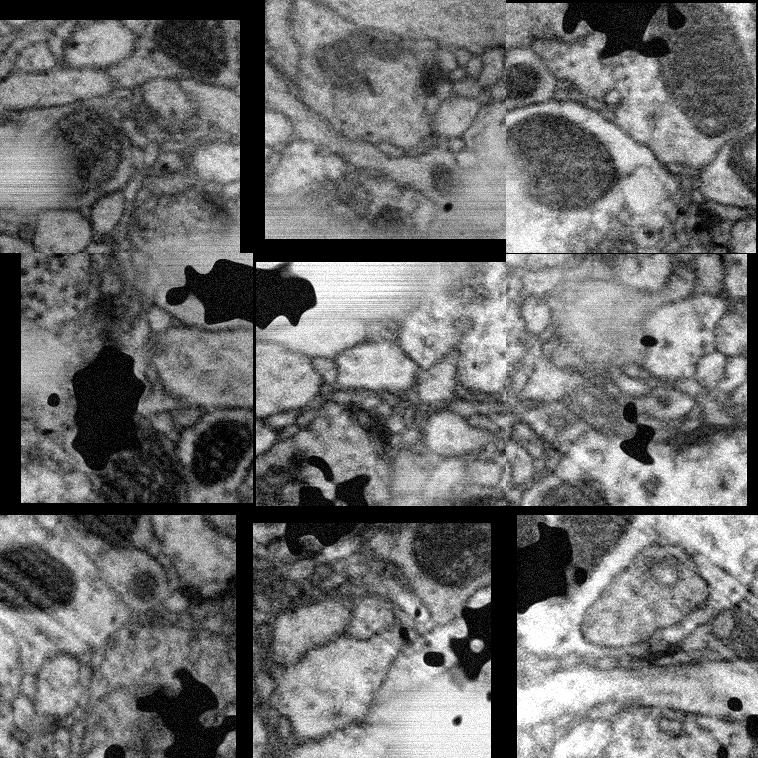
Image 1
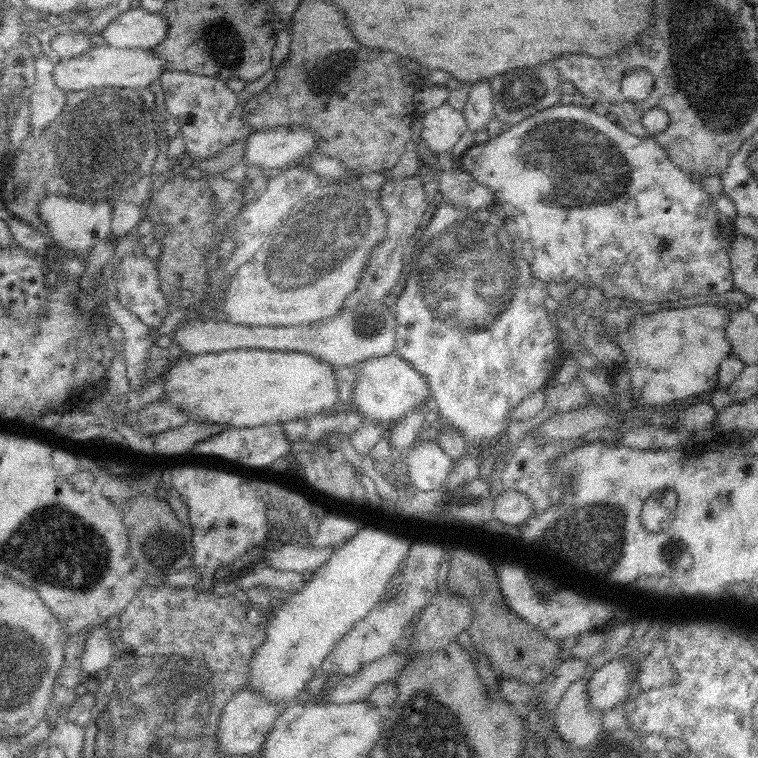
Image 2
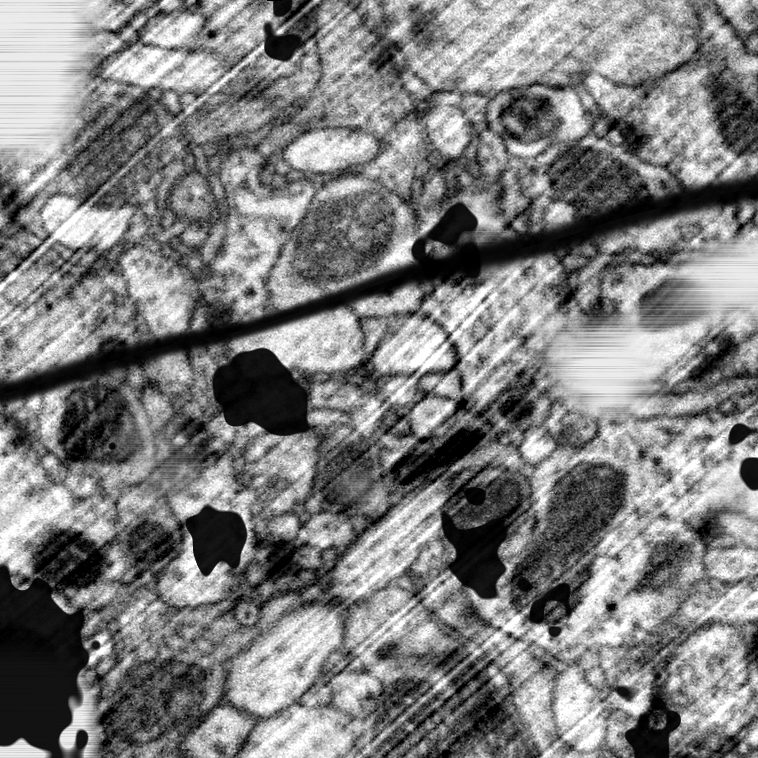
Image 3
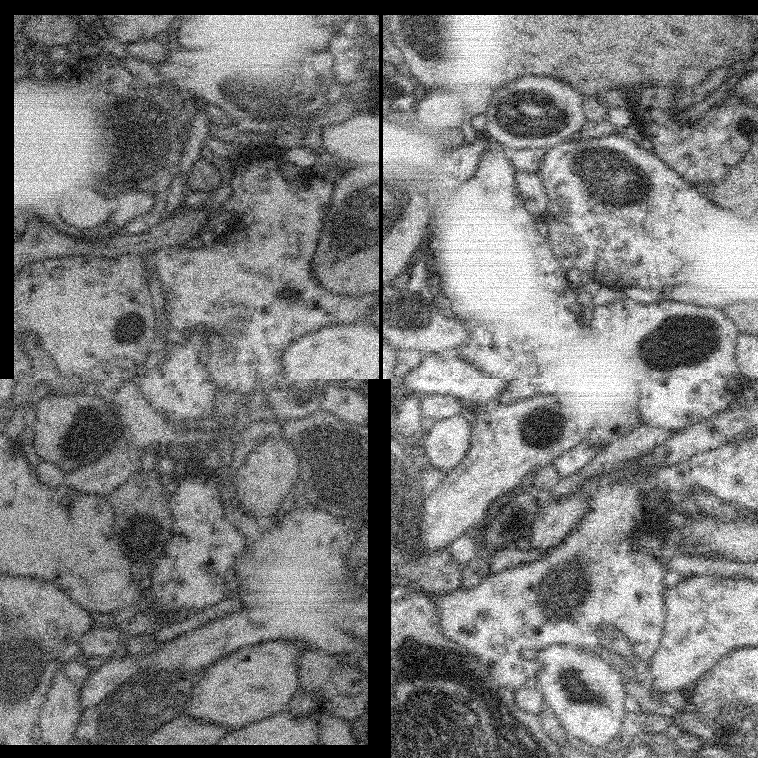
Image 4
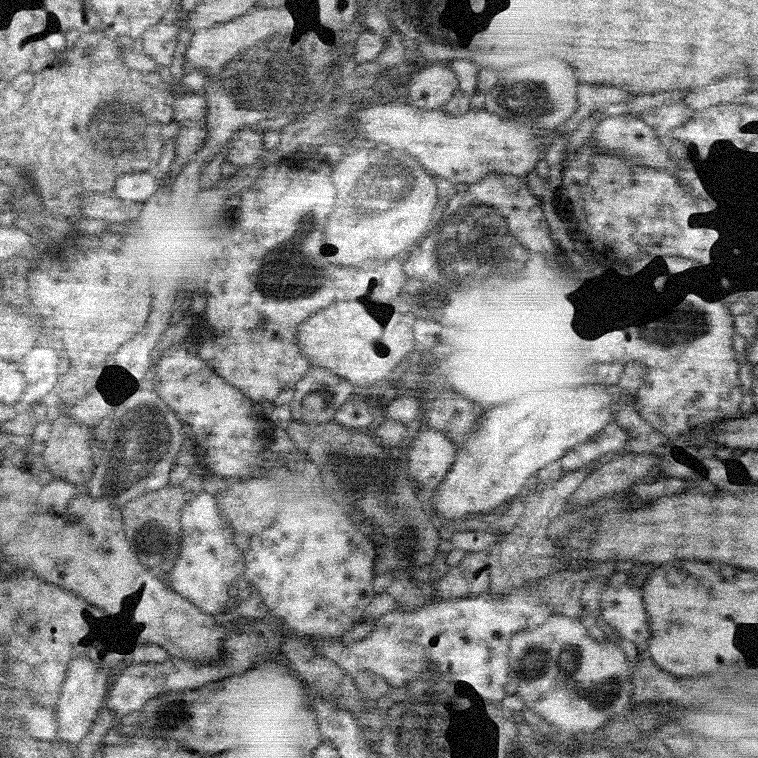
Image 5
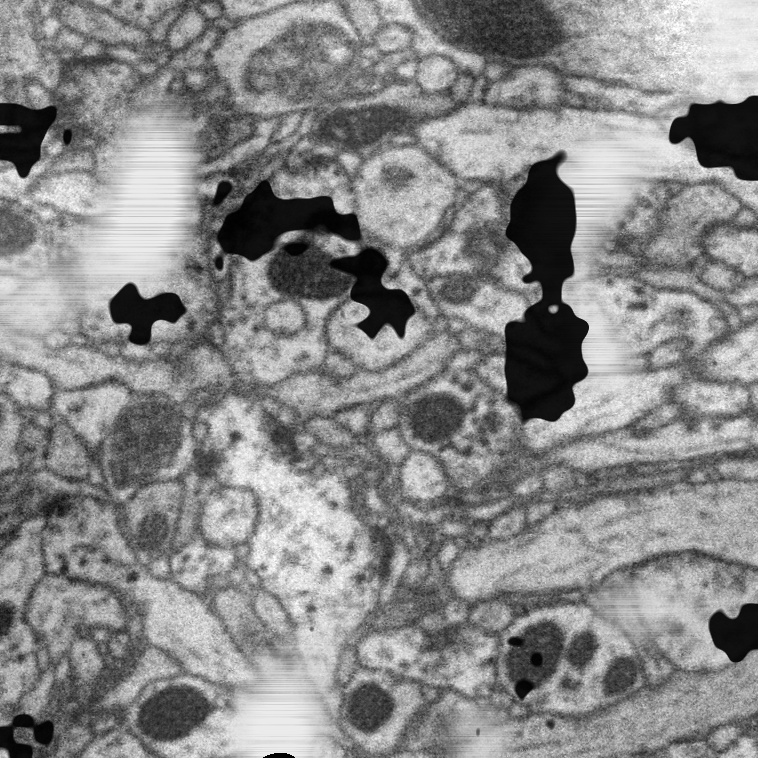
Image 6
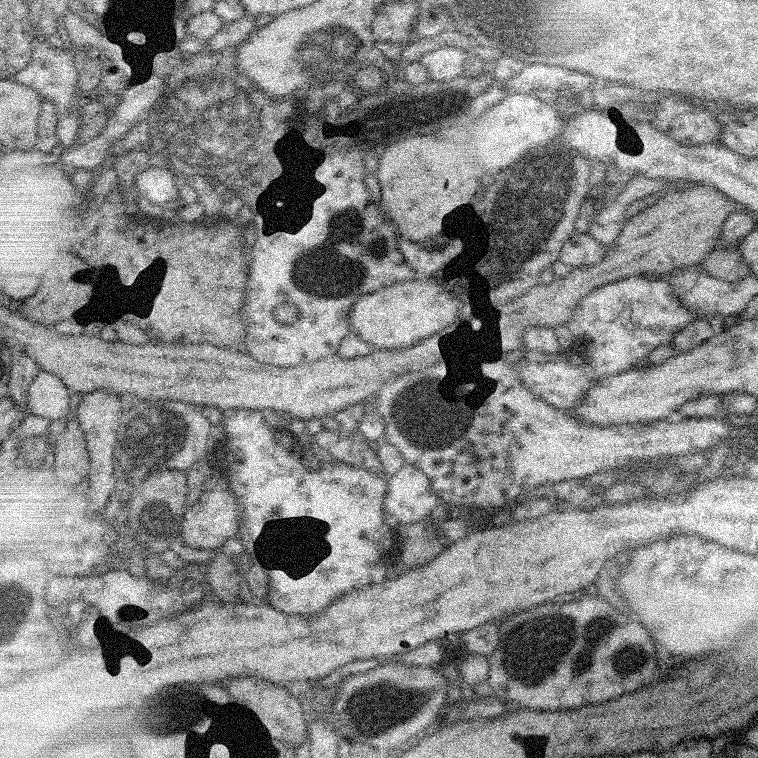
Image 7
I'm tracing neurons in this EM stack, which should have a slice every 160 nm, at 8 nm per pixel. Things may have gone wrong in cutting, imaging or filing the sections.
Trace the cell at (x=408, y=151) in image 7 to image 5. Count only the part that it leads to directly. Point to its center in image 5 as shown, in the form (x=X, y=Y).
(x=385, y=197)

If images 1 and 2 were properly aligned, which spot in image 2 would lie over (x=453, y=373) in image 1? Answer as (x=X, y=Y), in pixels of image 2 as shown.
(x=444, y=390)

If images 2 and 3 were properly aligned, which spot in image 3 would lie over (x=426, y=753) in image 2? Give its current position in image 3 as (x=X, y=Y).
(x=421, y=750)

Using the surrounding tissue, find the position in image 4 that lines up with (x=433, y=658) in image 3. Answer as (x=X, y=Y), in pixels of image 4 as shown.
(x=448, y=671)

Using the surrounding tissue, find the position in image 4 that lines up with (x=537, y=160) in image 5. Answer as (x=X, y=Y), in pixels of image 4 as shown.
(x=541, y=174)

